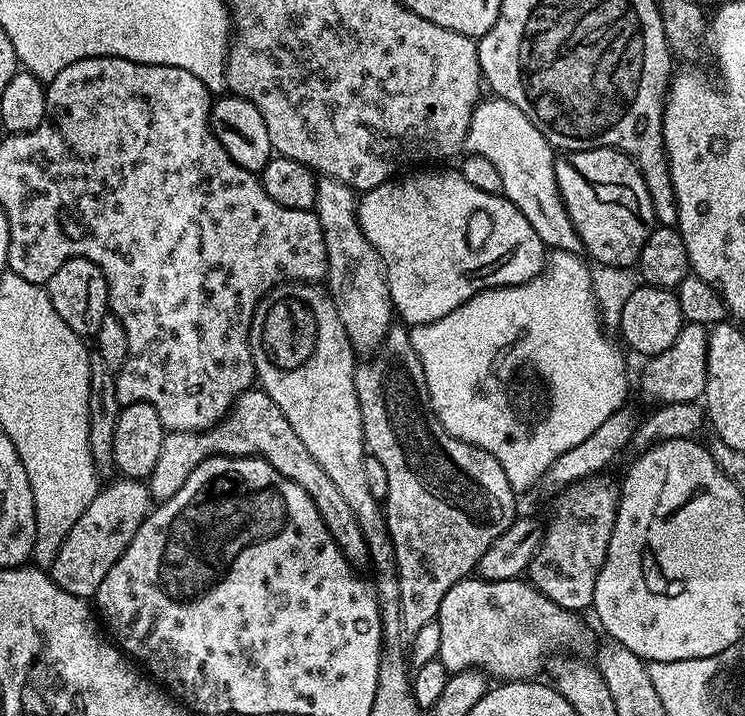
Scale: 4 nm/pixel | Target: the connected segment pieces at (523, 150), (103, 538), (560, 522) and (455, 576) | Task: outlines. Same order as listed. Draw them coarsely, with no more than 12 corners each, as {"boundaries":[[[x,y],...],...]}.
{"boundaries":[[[481,99],[464,139],[549,249],[582,245],[552,144],[510,102]],[[116,478],[74,522],[50,569],[95,597],[154,507]],[[617,485],[564,489],[526,573],[550,602],[592,608]],[[404,326],[357,367],[402,626],[518,519],[490,454],[444,429]]]}

